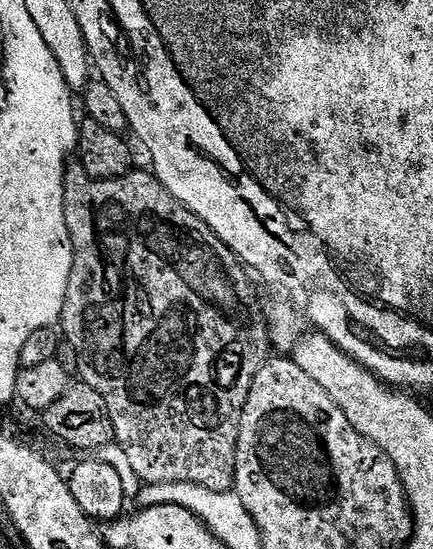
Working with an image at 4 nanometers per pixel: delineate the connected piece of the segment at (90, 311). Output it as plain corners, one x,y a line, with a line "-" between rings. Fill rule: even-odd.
82,169
65,170
64,172
64,199
65,199
65,221
69,230
70,241
73,242
73,271
70,273
69,287
66,289
65,305
62,309
59,326
64,326
62,330
63,338
70,346
76,350
76,367
80,370
83,386
93,387
96,392
106,401
106,409
110,413
110,421
112,422
112,430
114,432
115,442
120,442
120,447
124,450
124,455
128,458
128,463
132,466
132,471
144,483
153,483
159,485
161,483
193,483
194,485
202,485
206,489
214,489
215,491
233,490
236,482
236,446
238,445
238,433
240,432
240,414
244,408
244,402
250,391
250,385
254,381
254,377
258,373
258,369
262,369
262,365
268,362
270,358
270,323
258,308
252,307
248,311
248,307
244,304
244,298
248,295
248,275
243,263
237,259
236,255
225,245
220,242
220,238
215,235
206,226
201,219
190,209
186,209
182,204
159,183
155,174
139,169
133,169
120,179
91,179
90,176

